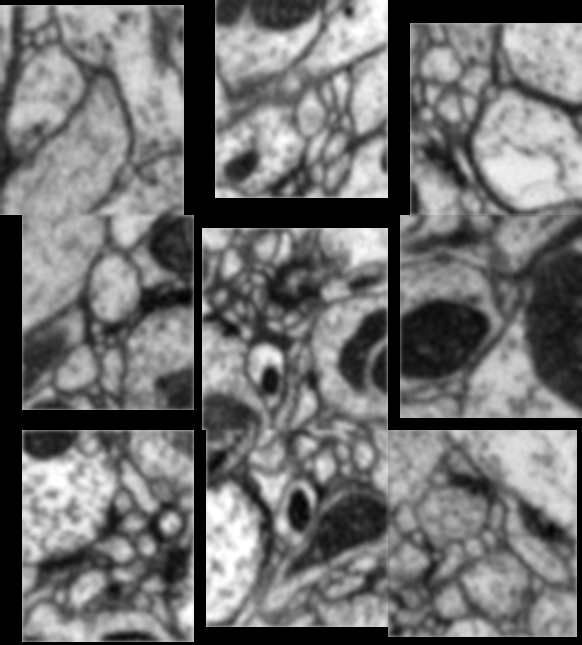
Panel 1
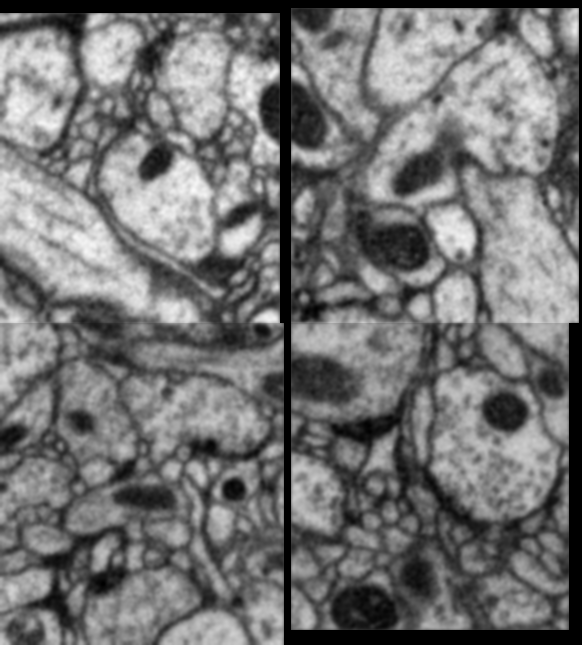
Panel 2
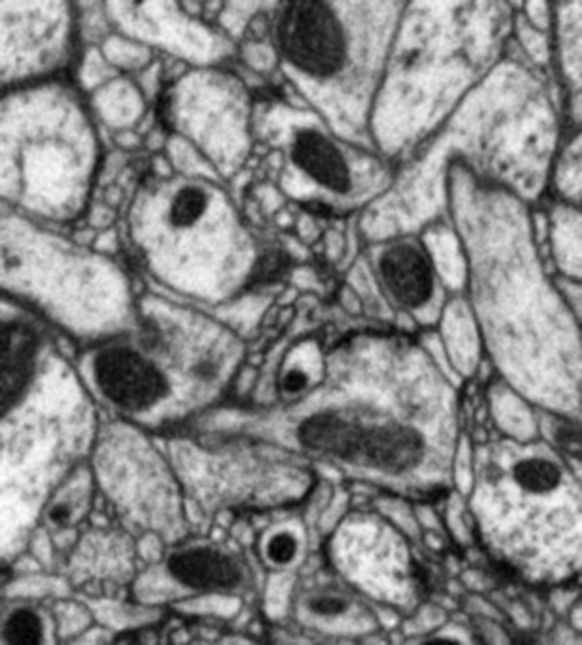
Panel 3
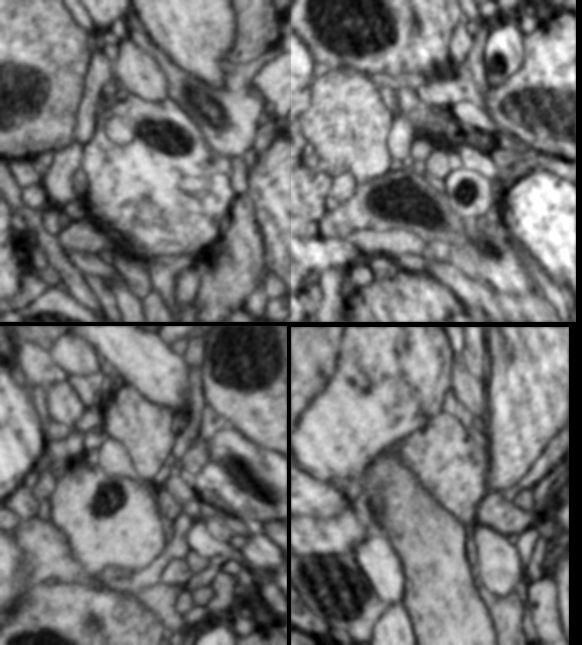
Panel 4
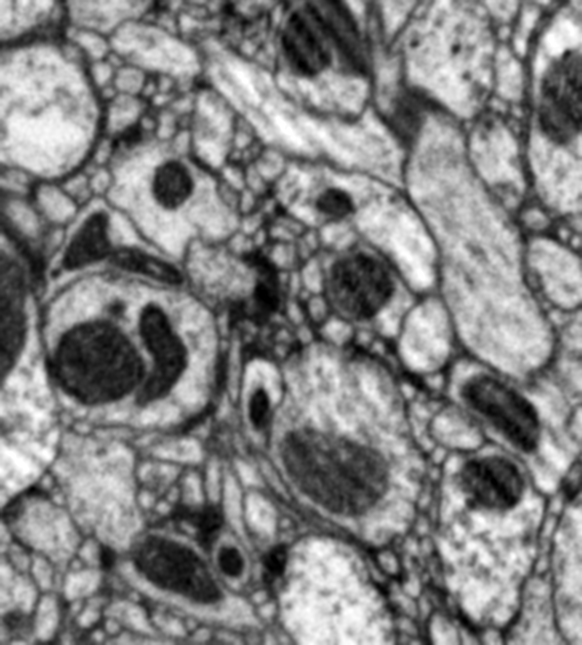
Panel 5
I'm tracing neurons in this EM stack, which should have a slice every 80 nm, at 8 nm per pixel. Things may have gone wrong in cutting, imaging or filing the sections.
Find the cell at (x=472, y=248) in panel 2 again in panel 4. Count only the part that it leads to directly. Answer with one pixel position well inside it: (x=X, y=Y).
(x=376, y=559)

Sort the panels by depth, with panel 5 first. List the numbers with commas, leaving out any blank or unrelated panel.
5, 1, 4, 3, 2

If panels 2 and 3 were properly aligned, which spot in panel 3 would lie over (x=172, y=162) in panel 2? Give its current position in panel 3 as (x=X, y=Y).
(x=199, y=209)

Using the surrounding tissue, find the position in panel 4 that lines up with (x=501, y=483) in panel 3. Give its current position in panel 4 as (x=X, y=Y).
(x=123, y=141)

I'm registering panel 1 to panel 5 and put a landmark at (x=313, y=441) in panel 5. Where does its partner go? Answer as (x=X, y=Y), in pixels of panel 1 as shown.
(x=213, y=409)

